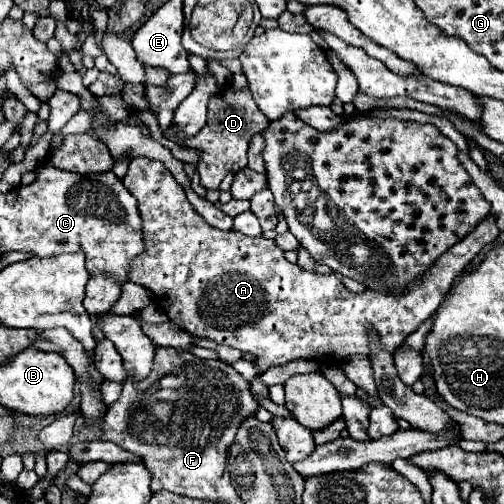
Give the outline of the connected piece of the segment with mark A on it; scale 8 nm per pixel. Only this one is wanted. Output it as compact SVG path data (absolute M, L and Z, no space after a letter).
M143 157L131 159L123 185L139 201L147 247L145 257L137 257L137 261L133 261L133 273L129 273L131 281L149 289L175 325L181 325L181 329L195 337L211 339L219 345L229 345L243 353L255 355L255 365L259 365L263 371L293 359L313 359L325 365L339 365L345 357L369 355L369 329L377 329L385 349L393 351L407 335L417 331L417 327L435 313L457 273L461 273L463 267L469 265L485 245L499 237L495 217L489 217L481 221L457 245L445 251L417 281L413 281L407 295L401 297L373 289L355 295L343 287L335 273L317 275L313 271L301 269L299 265L291 265L283 257L283 249L279 249L271 239L247 237L239 231L221 231L205 223L205 219L187 201L183 187L173 179L161 161Z

